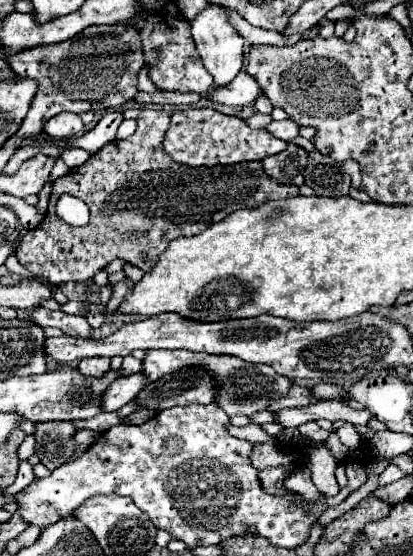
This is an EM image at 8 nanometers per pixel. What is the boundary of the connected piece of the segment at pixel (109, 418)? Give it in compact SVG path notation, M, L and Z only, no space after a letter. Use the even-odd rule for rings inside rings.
M102 412L97 416L87 420L73 420L73 424L79 429L90 429L97 432L106 432L109 428L123 421L115 412Z

